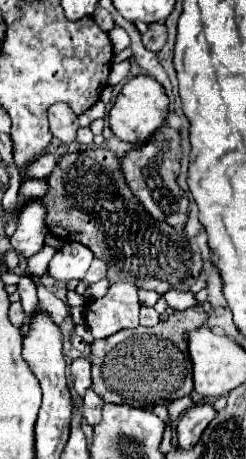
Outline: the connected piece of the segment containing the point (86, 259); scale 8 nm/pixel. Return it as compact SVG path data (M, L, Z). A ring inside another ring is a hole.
M66 242L60 252L56 252L56 256L50 260L48 272L60 282L68 282L70 278L82 280L92 260L94 256L90 248L80 242Z

